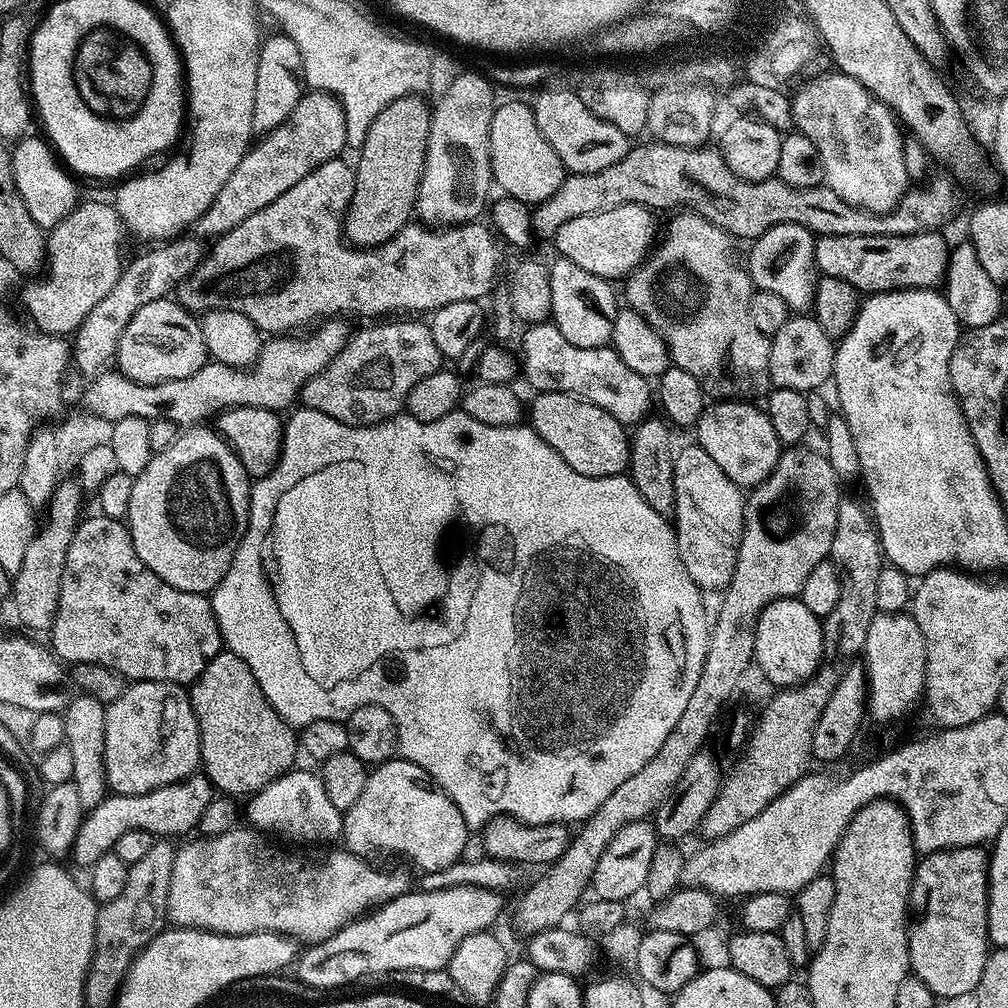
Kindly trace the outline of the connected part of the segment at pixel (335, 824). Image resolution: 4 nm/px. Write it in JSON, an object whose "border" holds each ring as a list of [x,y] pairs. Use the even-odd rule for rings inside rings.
{"border":[[[293,770],[282,774],[262,791],[252,793],[247,804],[247,823],[255,831],[271,834],[273,837],[281,836],[282,839],[293,840],[296,844],[328,844],[331,840],[339,841],[344,830],[341,809],[336,808],[334,802],[330,802],[326,788],[322,786],[315,771]]]}

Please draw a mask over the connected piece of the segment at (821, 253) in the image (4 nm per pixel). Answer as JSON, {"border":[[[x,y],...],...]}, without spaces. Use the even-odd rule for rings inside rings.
{"border":[[[923,232],[922,234],[910,234],[909,236],[821,236],[817,239],[814,258],[817,269],[825,276],[842,278],[860,294],[871,294],[873,292],[890,292],[893,288],[931,288],[935,289],[944,279],[944,271],[948,269],[948,254],[950,244],[943,240],[940,232]]]}

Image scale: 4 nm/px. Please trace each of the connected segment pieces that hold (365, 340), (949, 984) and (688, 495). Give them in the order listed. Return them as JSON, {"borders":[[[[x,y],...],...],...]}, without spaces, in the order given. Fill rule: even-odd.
{"borders":[[[[392,318],[387,322],[372,322],[369,328],[361,332],[353,331],[348,337],[346,346],[318,374],[306,382],[298,397],[299,403],[305,408],[322,410],[322,414],[330,414],[343,424],[381,424],[392,416],[401,415],[402,409],[408,403],[410,390],[426,378],[426,374],[441,371],[442,357],[438,345],[434,343],[434,334],[430,334],[427,323],[420,318]]],[[[980,846],[974,848],[947,848],[941,852],[927,853],[927,855],[917,863],[916,873],[912,876],[912,889],[908,895],[908,967],[911,975],[922,978],[922,982],[926,982],[926,986],[930,986],[930,990],[937,998],[944,999],[945,996],[948,1000],[956,1000],[959,996],[971,997],[980,984],[982,970],[986,966],[986,962],[990,955],[990,941],[988,938],[989,859],[989,853]]],[[[692,446],[675,453],[674,494],[674,527],[682,566],[686,566],[686,574],[690,574],[692,581],[705,593],[719,593],[728,587],[730,578],[734,578],[744,529],[745,493],[722,472],[706,450]]]]}

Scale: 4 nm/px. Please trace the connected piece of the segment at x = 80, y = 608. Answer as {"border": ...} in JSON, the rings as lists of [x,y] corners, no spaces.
{"border":[[[103,514],[95,515],[81,519],[74,542],[70,542],[70,550],[66,550],[66,570],[62,570],[62,590],[58,594],[58,610],[50,633],[51,651],[57,660],[68,666],[110,666],[110,670],[122,674],[128,682],[149,680],[191,685],[222,650],[211,599],[202,592],[178,590],[158,578],[158,574],[138,558],[127,523]]]}

